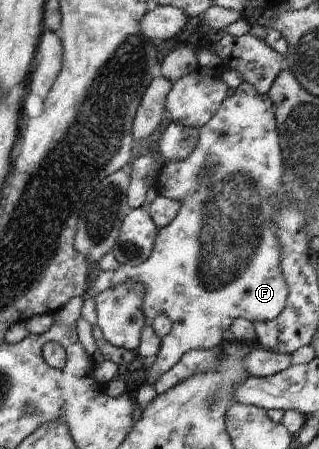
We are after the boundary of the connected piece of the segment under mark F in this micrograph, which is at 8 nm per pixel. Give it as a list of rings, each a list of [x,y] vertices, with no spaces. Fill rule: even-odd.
[[[243,81],[236,89],[232,96],[227,97],[219,107],[219,110],[211,117],[211,120],[207,121],[200,130],[198,136],[198,143],[193,149],[191,154],[188,154],[183,160],[167,162],[162,166],[160,170],[158,180],[155,184],[155,189],[162,197],[169,197],[176,201],[181,201],[181,208],[177,211],[176,217],[164,227],[161,227],[157,231],[155,237],[154,249],[151,256],[147,258],[145,262],[135,265],[119,265],[114,271],[102,271],[99,270],[95,284],[93,284],[94,290],[90,293],[93,294],[103,292],[105,289],[116,287],[117,285],[139,284],[144,294],[142,310],[147,313],[147,316],[157,316],[165,314],[171,319],[172,329],[171,332],[164,337],[161,337],[161,346],[159,352],[156,354],[157,360],[151,366],[149,370],[149,378],[146,382],[155,382],[164,372],[171,370],[175,366],[181,357],[192,350],[197,349],[215,349],[220,348],[224,340],[224,330],[230,328],[230,324],[233,319],[246,318],[253,321],[270,321],[276,319],[286,305],[288,288],[283,278],[280,262],[281,245],[278,243],[276,233],[272,229],[272,214],[278,207],[278,198],[280,192],[283,190],[282,178],[284,176],[284,164],[283,155],[281,152],[281,145],[279,140],[279,133],[277,132],[275,111],[273,101],[269,98],[268,94],[261,94],[254,86],[251,86],[247,81]],[[207,157],[215,157],[216,162],[211,169],[206,168]],[[209,171],[210,174],[205,177],[204,174]]]

